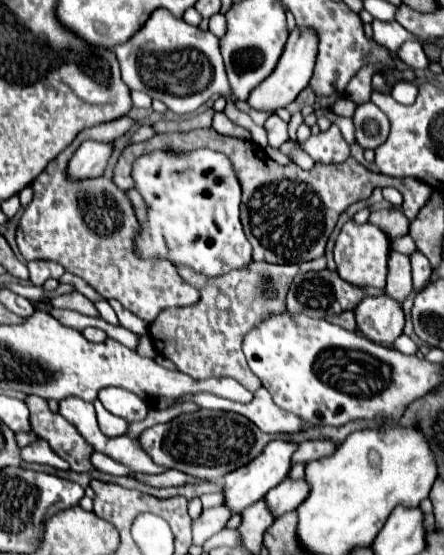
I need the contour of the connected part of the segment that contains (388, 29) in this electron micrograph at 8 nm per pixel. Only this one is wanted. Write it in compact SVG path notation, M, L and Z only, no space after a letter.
M372 21L373 39L376 39L380 45L386 45L392 53L398 53L400 45L404 41L415 40L421 43L420 39L406 31L398 21Z

